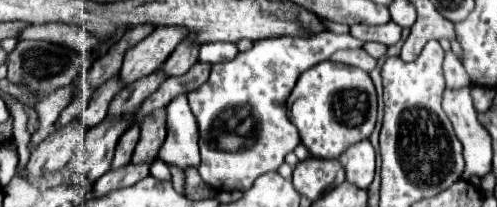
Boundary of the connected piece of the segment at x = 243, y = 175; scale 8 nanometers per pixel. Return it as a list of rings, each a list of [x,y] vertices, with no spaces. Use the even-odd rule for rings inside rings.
[[[320,31],[316,35],[284,35],[254,41],[252,49],[238,53],[232,61],[212,65],[210,77],[190,93],[190,109],[200,127],[200,167],[206,185],[216,191],[246,191],[258,175],[276,171],[286,153],[300,143],[298,129],[288,119],[286,99],[296,79],[338,49],[356,49],[364,43],[352,35]]]

